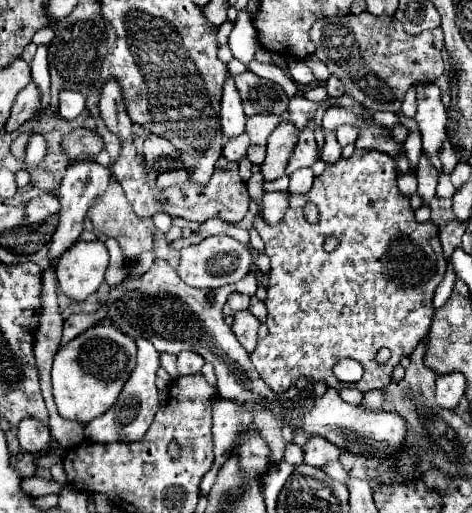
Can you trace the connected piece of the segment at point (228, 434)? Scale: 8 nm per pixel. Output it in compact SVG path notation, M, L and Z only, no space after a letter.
M212 399L212 437L214 437L214 465L204 475L200 491L208 495L218 469L226 463L230 457L234 443L238 439L238 433L252 423L252 413L244 405L236 405L228 399Z

